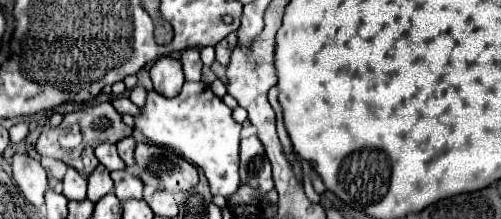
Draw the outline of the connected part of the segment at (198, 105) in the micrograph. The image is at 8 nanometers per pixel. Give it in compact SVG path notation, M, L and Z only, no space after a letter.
M185 82L183 90L175 96L175 98L165 98L157 92L147 92L147 104L141 110L139 116L135 116L135 128L139 128L149 142L159 144L159 146L167 146L173 152L177 152L179 156L183 156L187 162L199 166L211 186L211 194L217 196L229 196L239 188L239 132L241 132L241 124L237 124L231 118L231 108L217 98L211 88L203 82Z

